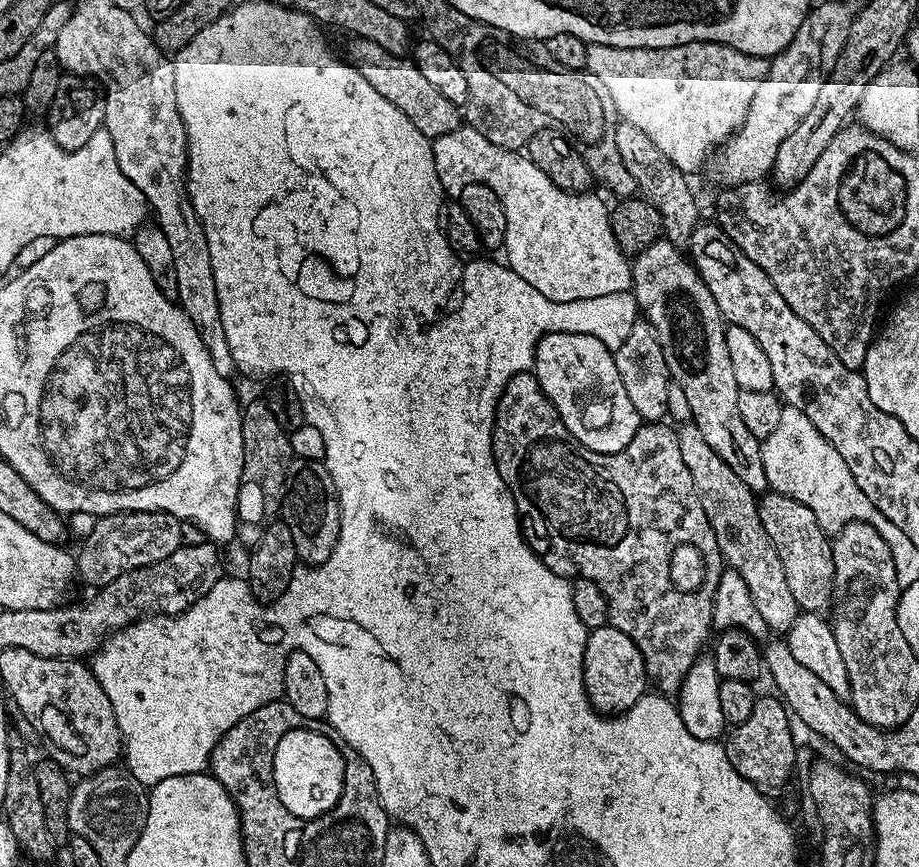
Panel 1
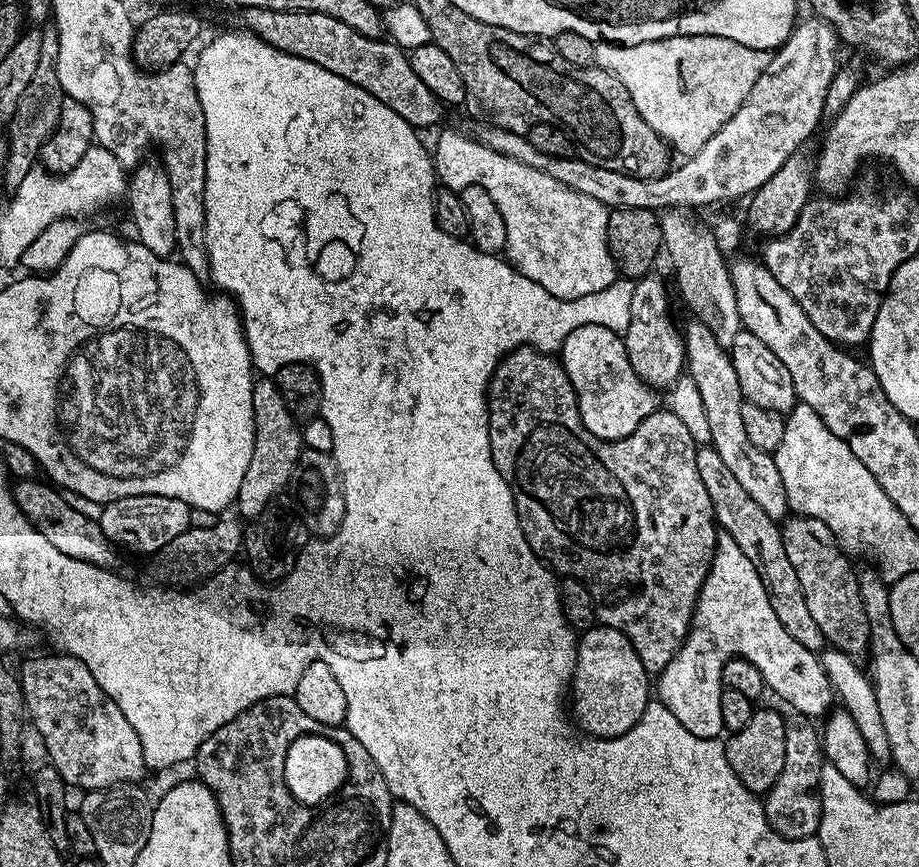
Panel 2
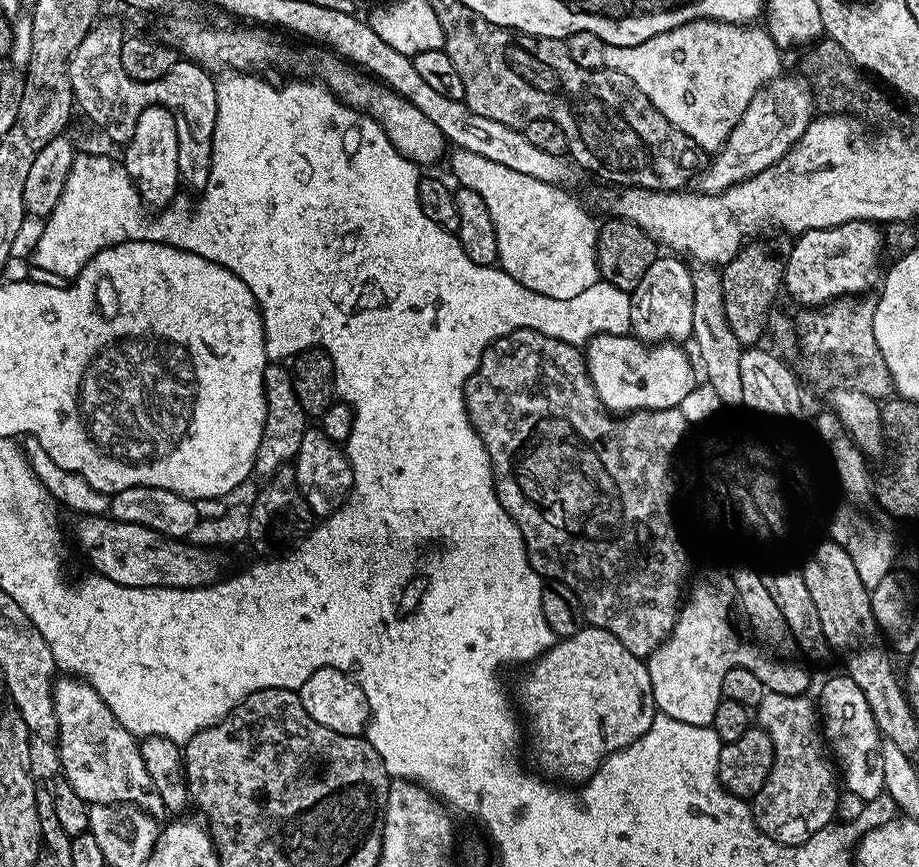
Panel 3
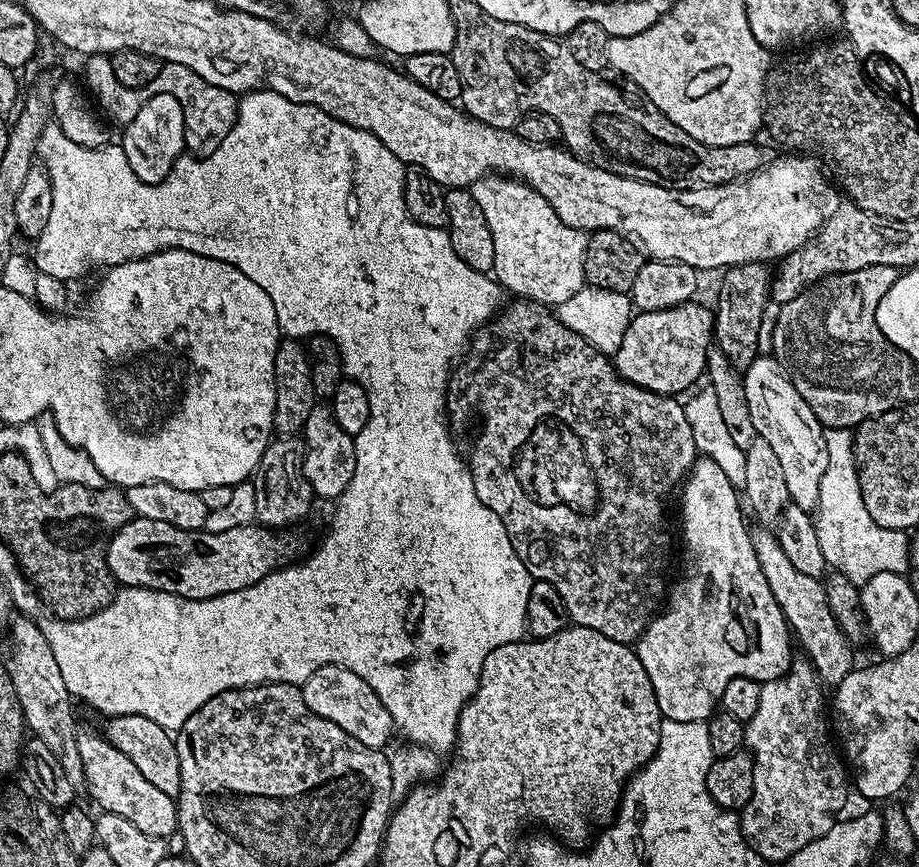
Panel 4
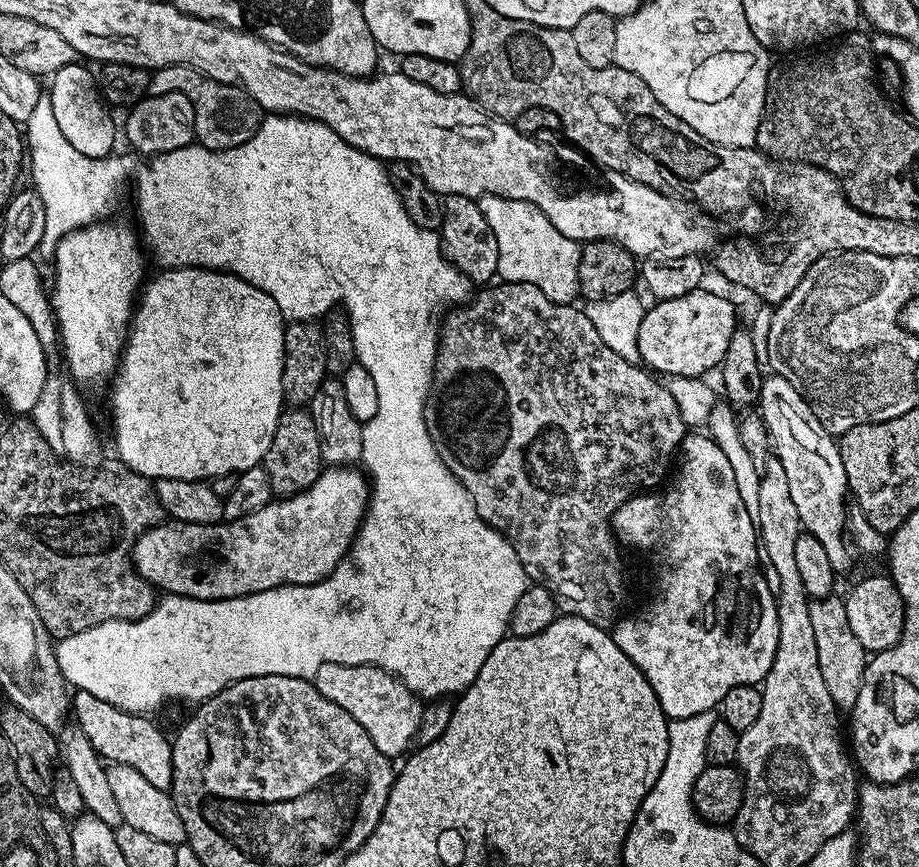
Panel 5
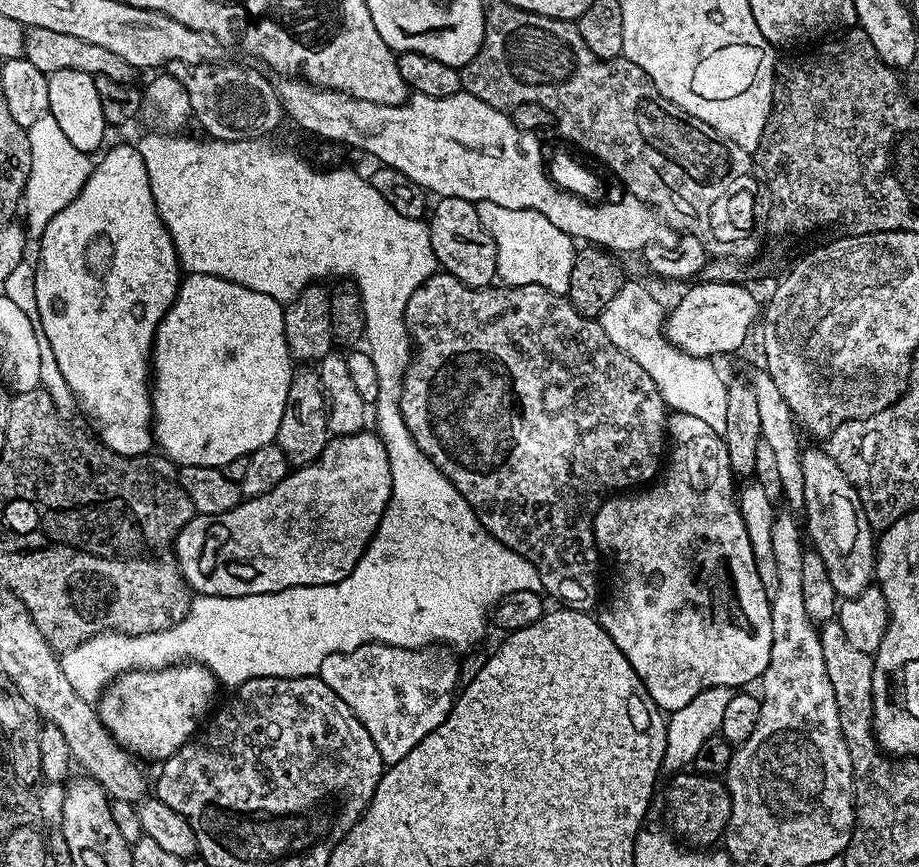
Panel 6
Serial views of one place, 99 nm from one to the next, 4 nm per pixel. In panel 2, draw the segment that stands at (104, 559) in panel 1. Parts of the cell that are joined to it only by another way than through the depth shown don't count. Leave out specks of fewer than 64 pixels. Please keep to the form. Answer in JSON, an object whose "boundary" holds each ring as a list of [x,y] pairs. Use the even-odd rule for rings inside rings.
{"boundary":[[[138,494],[118,498],[103,505],[98,523],[106,538],[121,549],[129,548],[132,552],[161,552],[166,542],[174,542],[178,534],[189,528],[191,508],[178,498],[166,498],[158,494]]]}

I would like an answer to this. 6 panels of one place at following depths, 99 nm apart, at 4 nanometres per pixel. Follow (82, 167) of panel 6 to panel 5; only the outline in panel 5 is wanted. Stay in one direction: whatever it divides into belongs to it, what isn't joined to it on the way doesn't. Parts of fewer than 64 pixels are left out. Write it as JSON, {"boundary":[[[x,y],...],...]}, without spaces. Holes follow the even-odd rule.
{"boundary":[[[46,94],[38,98],[34,114],[26,122],[26,156],[30,164],[32,160],[34,191],[42,198],[42,206],[46,206],[46,230],[38,252],[52,258],[63,236],[111,217],[108,215],[116,204],[116,192],[122,191],[128,180],[128,164],[119,154],[86,158],[86,154],[74,150],[62,135],[54,119],[54,106]]]}

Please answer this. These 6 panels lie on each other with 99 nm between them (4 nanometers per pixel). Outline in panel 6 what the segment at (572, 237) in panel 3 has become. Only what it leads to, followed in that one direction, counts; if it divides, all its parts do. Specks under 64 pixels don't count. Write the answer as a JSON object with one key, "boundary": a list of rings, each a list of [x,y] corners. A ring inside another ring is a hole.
{"boundary":[[[481,200],[476,204],[482,226],[494,238],[496,247],[496,275],[508,286],[542,286],[554,294],[567,297],[570,290],[570,270],[578,248],[550,218],[534,210],[510,210],[498,202]]]}

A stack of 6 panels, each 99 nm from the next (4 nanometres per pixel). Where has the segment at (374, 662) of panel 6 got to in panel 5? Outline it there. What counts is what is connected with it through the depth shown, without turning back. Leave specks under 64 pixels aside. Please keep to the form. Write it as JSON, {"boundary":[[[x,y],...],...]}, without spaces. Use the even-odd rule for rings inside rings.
{"boundary":[[[324,664],[316,672],[314,683],[322,695],[342,706],[342,710],[346,710],[346,714],[370,734],[374,746],[378,746],[382,754],[390,758],[403,757],[413,747],[421,722],[422,704],[401,680],[389,672],[369,664]]]}

